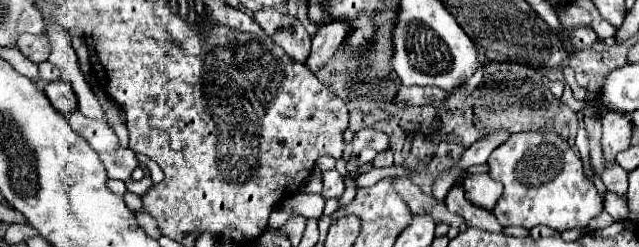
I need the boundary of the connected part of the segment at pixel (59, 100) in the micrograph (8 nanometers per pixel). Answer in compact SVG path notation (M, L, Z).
M60 78L60 80L54 80L54 82L48 82L46 88L44 88L48 100L52 102L54 108L58 108L64 116L68 116L68 112L76 110L76 94L74 94L74 88L68 80Z

